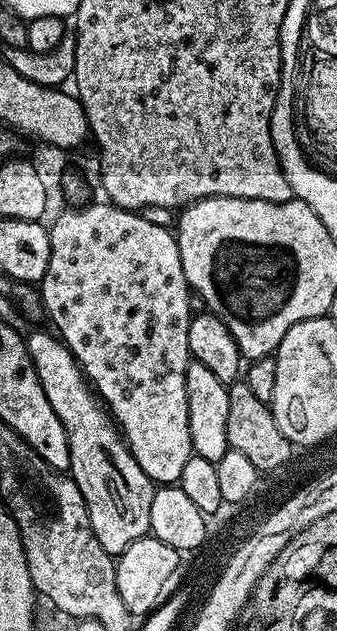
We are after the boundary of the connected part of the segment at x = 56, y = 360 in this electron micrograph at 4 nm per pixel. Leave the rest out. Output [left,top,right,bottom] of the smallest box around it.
[28,333,155,555]

